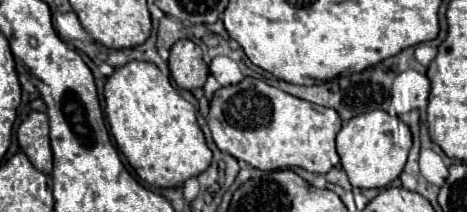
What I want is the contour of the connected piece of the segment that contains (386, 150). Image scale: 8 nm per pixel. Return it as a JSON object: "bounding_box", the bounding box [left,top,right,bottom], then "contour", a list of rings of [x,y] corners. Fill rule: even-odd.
{"bounding_box":[337,111,411,189],"contour":[[[369,111],[349,119],[337,135],[337,153],[343,169],[353,187],[359,189],[381,189],[391,185],[403,171],[411,149],[411,131],[399,119],[387,111]]]}

